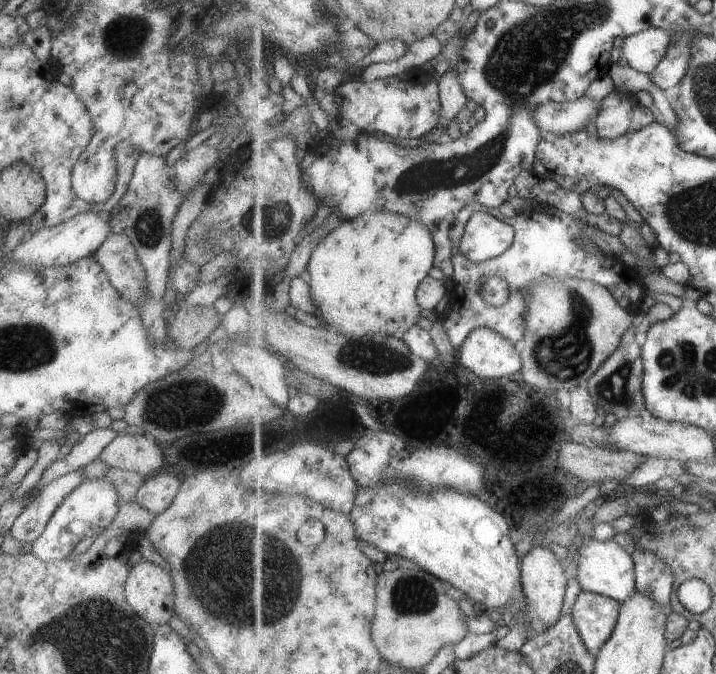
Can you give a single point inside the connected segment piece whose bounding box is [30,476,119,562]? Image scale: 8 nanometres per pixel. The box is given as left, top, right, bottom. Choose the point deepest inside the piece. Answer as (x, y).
(88, 510)

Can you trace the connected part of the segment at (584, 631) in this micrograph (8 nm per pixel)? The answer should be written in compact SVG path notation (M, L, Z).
M584 591L574 606L574 616L586 646L599 655L605 644L614 636L620 622L623 602L618 599Z

